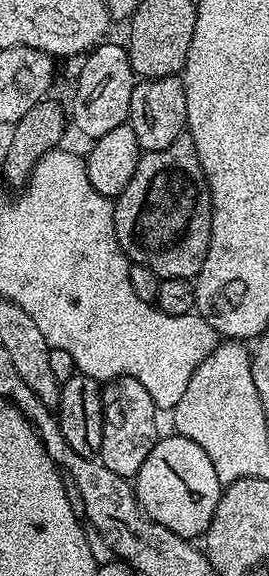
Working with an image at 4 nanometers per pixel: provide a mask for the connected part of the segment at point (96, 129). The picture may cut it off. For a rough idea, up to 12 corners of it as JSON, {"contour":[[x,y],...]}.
{"contour":[[111,41],[83,56],[70,103],[95,141],[128,122],[134,76]]}

